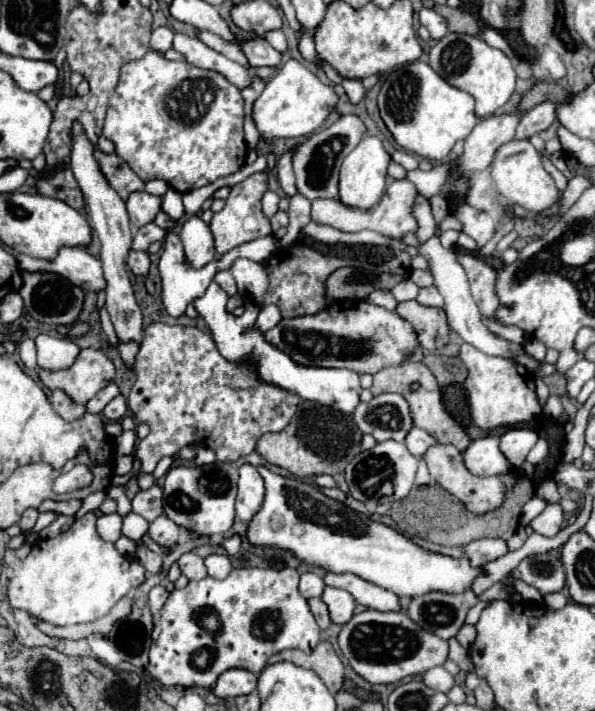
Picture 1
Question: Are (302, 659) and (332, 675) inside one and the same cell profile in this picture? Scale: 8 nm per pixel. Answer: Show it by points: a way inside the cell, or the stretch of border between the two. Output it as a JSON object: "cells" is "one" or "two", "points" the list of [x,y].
{"cells":"one","points":[[319,663]]}

